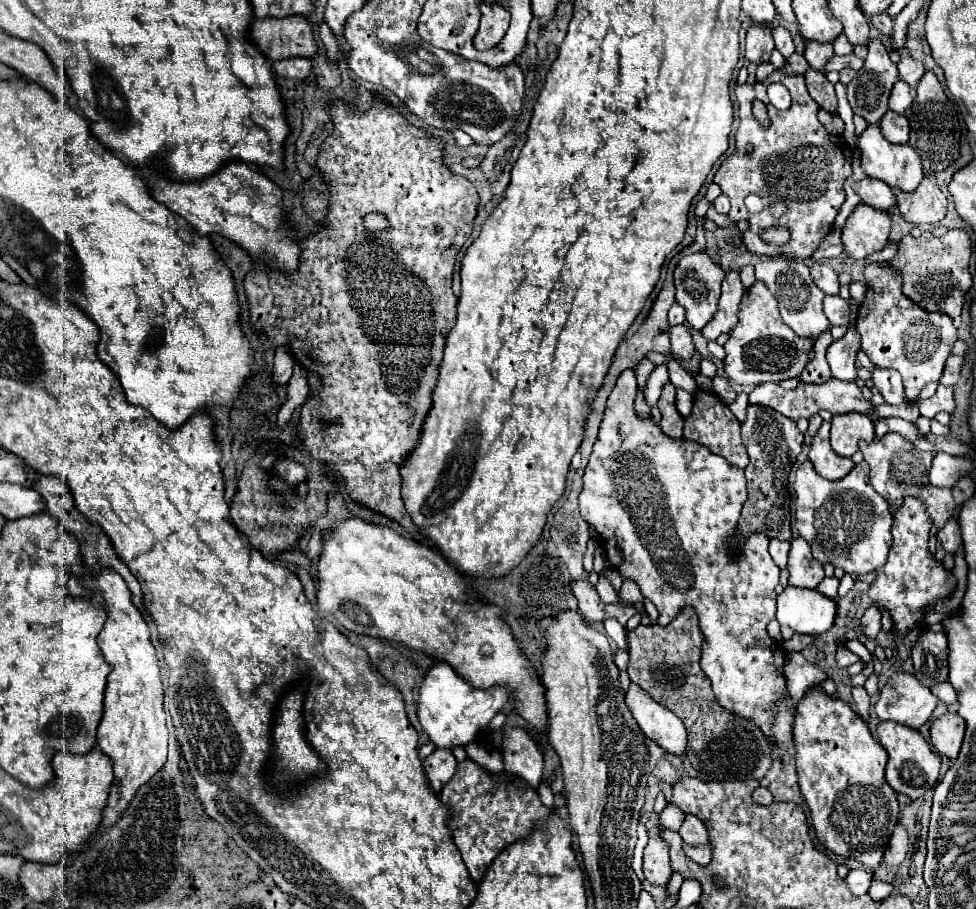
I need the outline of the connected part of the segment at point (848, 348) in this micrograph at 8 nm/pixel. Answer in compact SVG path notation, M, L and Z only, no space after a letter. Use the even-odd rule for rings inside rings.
M852 327L842 339L834 341L828 347L828 363L832 369L832 377L840 381L856 381L858 371L854 367L854 361L858 351L860 351L860 335Z

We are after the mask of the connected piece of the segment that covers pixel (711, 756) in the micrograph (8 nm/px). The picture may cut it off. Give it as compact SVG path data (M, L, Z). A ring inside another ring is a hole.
M684 607L668 627L638 625L626 635L630 655L628 675L648 691L654 701L682 719L688 731L686 757L692 767L708 781L762 779L772 767L772 745L752 721L746 721L716 703L710 681L698 665L704 637L692 607Z

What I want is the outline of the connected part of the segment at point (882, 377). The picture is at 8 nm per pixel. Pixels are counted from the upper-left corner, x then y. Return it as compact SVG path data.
M874 367L872 381L874 381L874 387L884 395L886 403L890 403L890 405L902 405L902 403L906 403L902 379L900 379L900 373L896 369Z

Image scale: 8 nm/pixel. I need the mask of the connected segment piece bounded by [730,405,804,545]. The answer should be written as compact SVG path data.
M748 405L746 421L742 423L742 439L750 457L746 473L746 485L748 485L748 499L742 507L740 523L738 523L738 535L730 541L734 545L744 543L746 535L752 535L756 531L766 533L768 537L786 539L790 541L790 493L788 493L788 473L794 465L800 449L802 449L802 433L796 429L796 423L778 411L772 411L770 407L760 405Z

